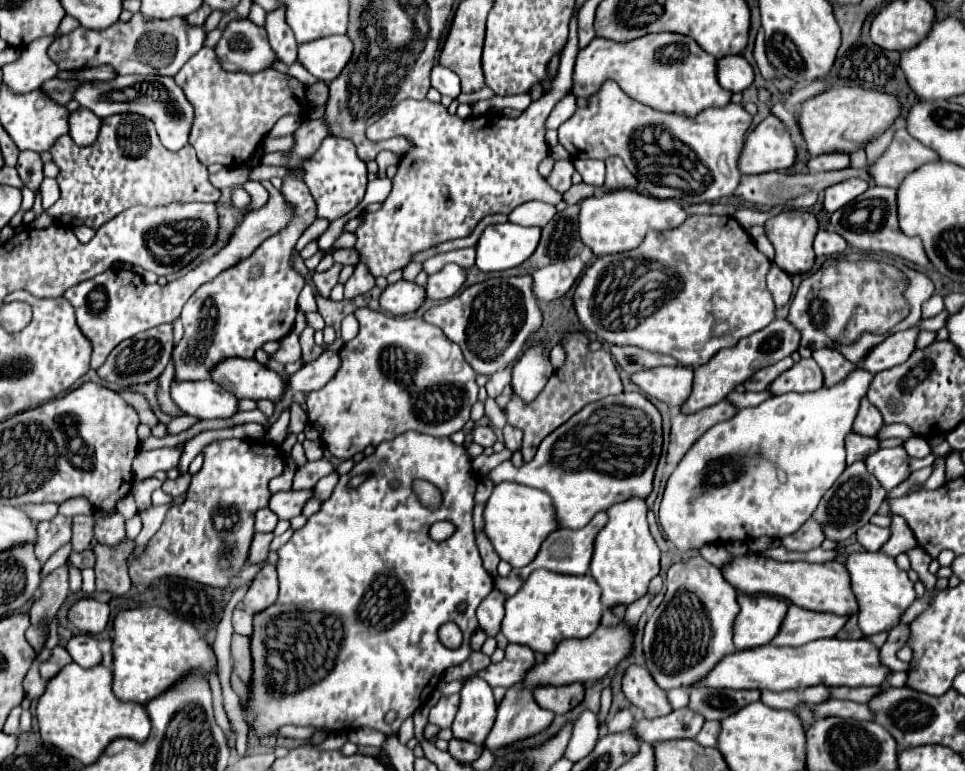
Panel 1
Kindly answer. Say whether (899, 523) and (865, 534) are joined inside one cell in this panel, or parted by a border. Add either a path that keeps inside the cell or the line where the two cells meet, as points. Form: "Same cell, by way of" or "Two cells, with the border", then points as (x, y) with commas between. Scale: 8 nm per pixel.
Two cells, with the border (881, 550), (887, 544), (887, 541), (890, 541), (890, 538), (892, 538), (892, 528), (890, 527)

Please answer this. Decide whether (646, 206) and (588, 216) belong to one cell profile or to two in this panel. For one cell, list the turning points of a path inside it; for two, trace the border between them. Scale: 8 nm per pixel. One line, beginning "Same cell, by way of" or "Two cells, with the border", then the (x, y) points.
Same cell, by way of (587, 220)

